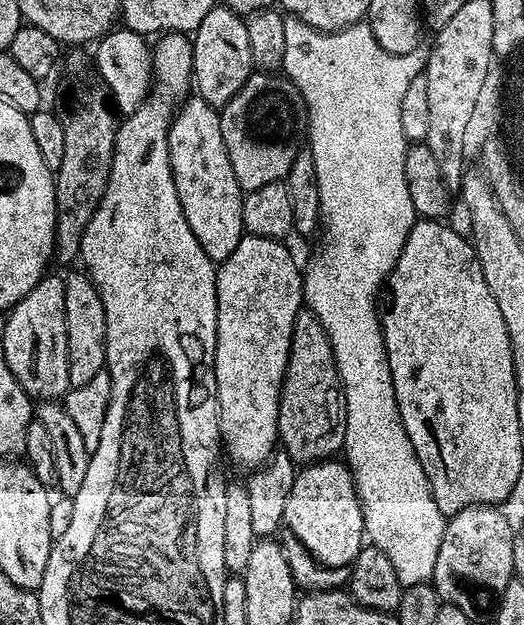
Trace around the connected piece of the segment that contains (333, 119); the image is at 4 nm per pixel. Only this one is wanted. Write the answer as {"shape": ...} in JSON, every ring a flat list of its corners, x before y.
{"shape":[[289,17,286,18,283,25,283,34,286,46,283,49,281,67,284,78,288,82,290,79,297,86,297,91,301,94,302,99,300,102,303,104,307,116,307,124,309,123,307,150,312,153,315,161,315,181,319,185,319,201,321,202,320,226,323,228,319,235,321,244,318,245,317,252,310,257,309,264,304,264,303,267,303,303,311,313,315,313,315,317,319,317,319,325,323,325,323,329,331,341,331,349,335,353,335,365,339,369,341,387,345,391,345,412,347,413,347,433,345,434,343,459,350,473,353,474,357,500,361,502,363,525,368,542,387,555,387,561,391,561,391,565,395,567,395,577,399,577,402,588,414,587,420,583,429,583,433,578,435,557,439,557,439,541,443,541,447,516,441,512,439,505,435,505,435,497,431,493,427,473,423,473,423,465,419,465,419,457,415,457,411,437,407,437,407,429,403,429,403,421,399,417,399,405,395,401,395,385,391,381,385,338,381,332,381,315,379,310,377,311,377,290,380,287,382,290,389,274,395,269,395,265,399,261,399,253,403,253,403,245,411,233,413,224,419,218,417,211,411,205,411,193,407,189,404,159,410,144,403,133,403,121,399,117,399,109,403,105,403,97,406,95,408,87,411,86,411,81,415,81,415,77,423,74,429,53,421,45,411,49,411,53,399,53,398,55,391,53,387,49,383,49,383,45,379,45,379,41,375,41,375,33,365,21,353,23,339,31,319,31,309,24,305,24,301,19]]}

